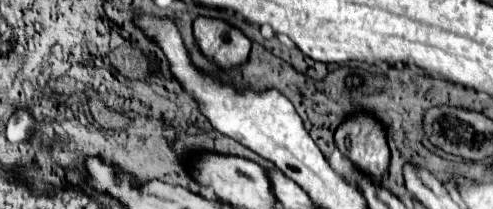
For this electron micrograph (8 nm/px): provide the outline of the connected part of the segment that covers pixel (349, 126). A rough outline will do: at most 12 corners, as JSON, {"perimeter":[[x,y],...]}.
{"perimeter":[[365,112],[337,128],[335,146],[381,182],[391,154],[385,130]]}

